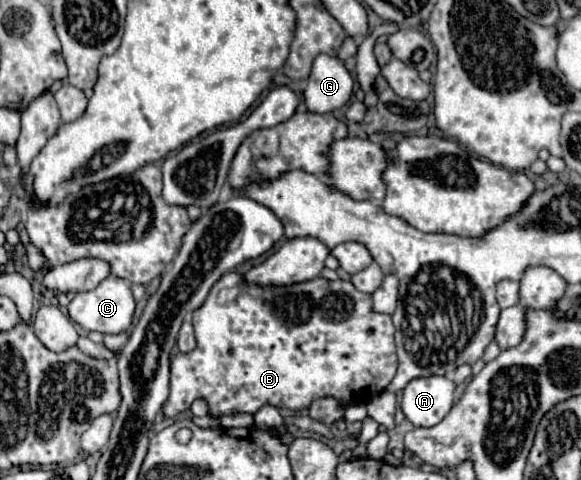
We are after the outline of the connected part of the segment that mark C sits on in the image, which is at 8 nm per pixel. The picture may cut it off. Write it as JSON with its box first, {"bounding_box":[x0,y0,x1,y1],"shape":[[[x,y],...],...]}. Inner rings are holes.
{"bounding_box":[67,275,135,333],"shape":[[[109,275],[105,281],[99,283],[99,287],[91,291],[77,293],[75,299],[67,307],[69,317],[79,323],[85,331],[99,331],[99,333],[121,333],[127,331],[133,319],[135,301],[131,295],[131,283],[125,279],[117,279],[115,275]]]}

